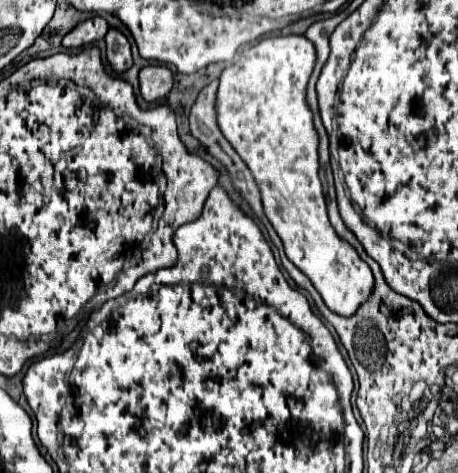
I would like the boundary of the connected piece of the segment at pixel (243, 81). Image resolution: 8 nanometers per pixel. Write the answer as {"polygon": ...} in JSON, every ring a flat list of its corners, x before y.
{"polygon":[[285,35,269,37,245,49,235,65,223,69,217,89,217,125,225,139,233,145,237,155,251,169,255,183,261,191,263,211,271,221,275,233,281,237,285,255,289,261,301,269,321,293,325,305,343,317,355,315,355,309,373,289,373,273,369,265,357,255,355,247,341,239,329,217,327,203,323,195,323,185,319,179,319,135,313,125,313,113,307,105,307,81,315,67,315,45,307,41,305,35]]}

